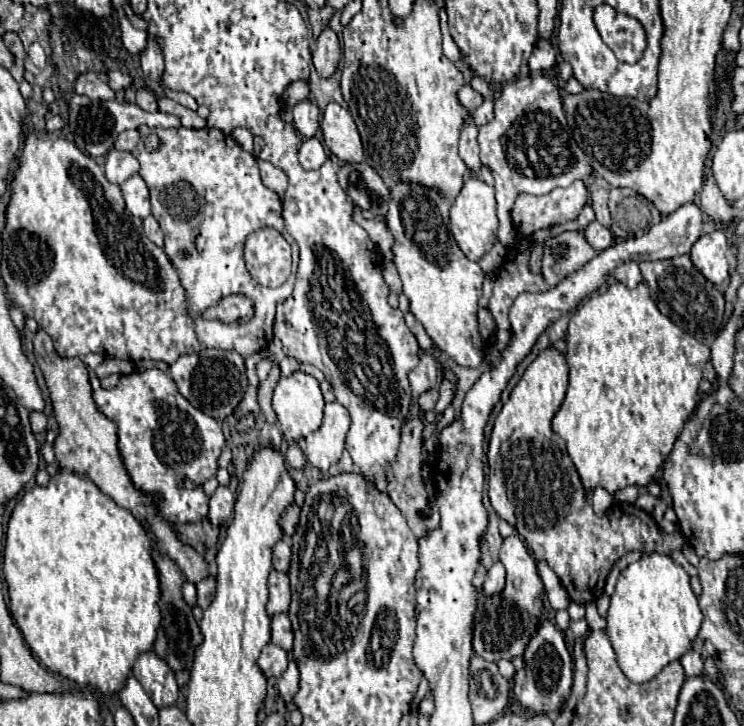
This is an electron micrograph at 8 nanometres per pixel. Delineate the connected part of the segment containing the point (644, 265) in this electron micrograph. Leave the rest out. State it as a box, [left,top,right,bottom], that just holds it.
[639,254,723,344]

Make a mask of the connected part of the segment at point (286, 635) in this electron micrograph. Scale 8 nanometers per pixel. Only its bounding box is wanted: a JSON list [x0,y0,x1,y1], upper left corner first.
[271,614,293,650]

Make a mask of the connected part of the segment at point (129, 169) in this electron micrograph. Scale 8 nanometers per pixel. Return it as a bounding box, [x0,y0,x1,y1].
[105,148,139,184]

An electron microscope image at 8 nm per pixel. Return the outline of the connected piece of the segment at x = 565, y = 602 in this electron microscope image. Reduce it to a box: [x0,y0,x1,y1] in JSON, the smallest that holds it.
[537,562,569,612]

